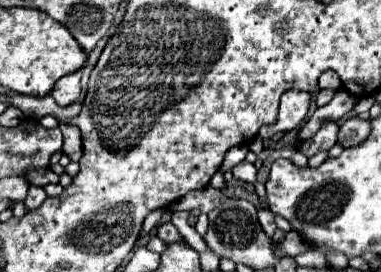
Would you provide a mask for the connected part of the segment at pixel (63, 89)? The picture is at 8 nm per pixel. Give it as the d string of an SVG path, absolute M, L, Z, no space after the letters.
M77 70L75 74L69 74L61 80L55 82L51 96L59 106L69 106L79 98L79 80L81 80L81 70Z

